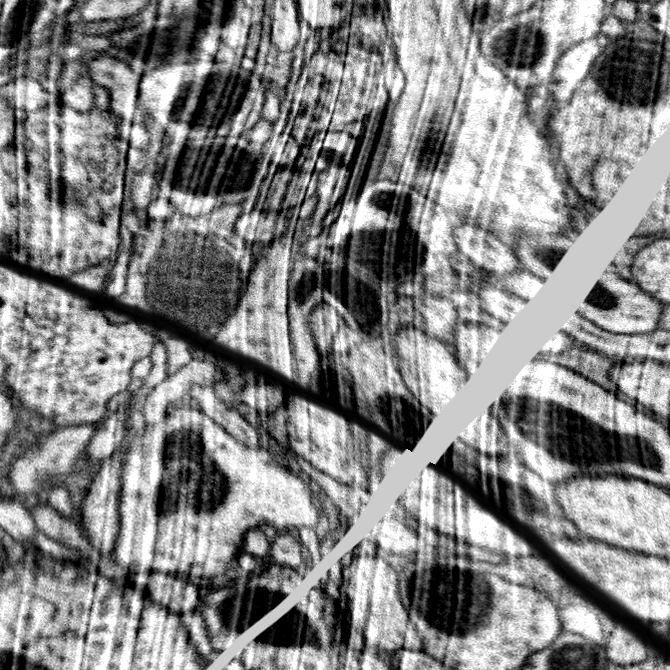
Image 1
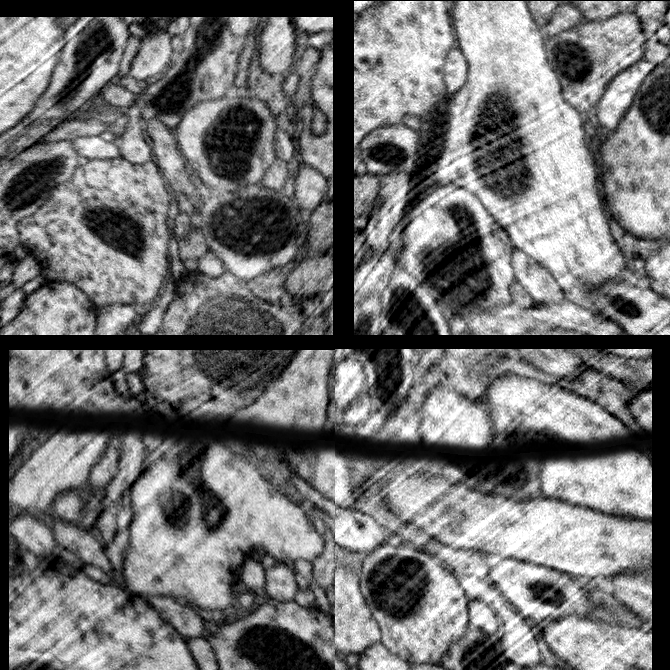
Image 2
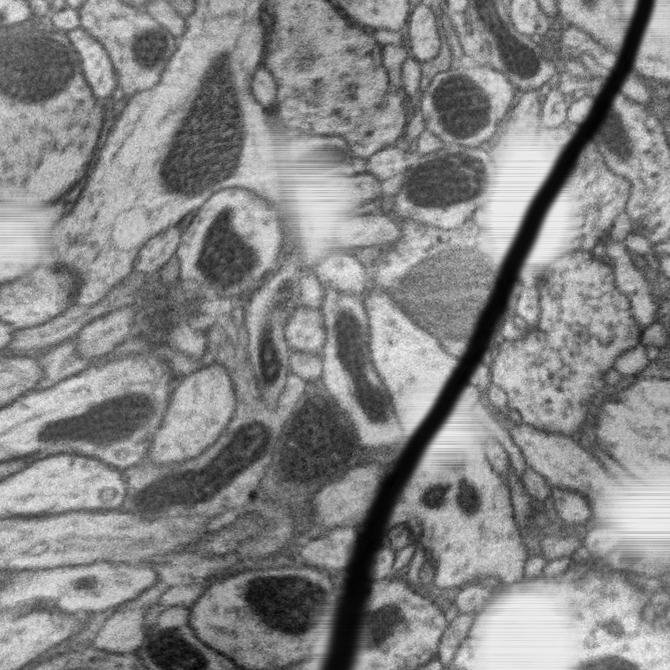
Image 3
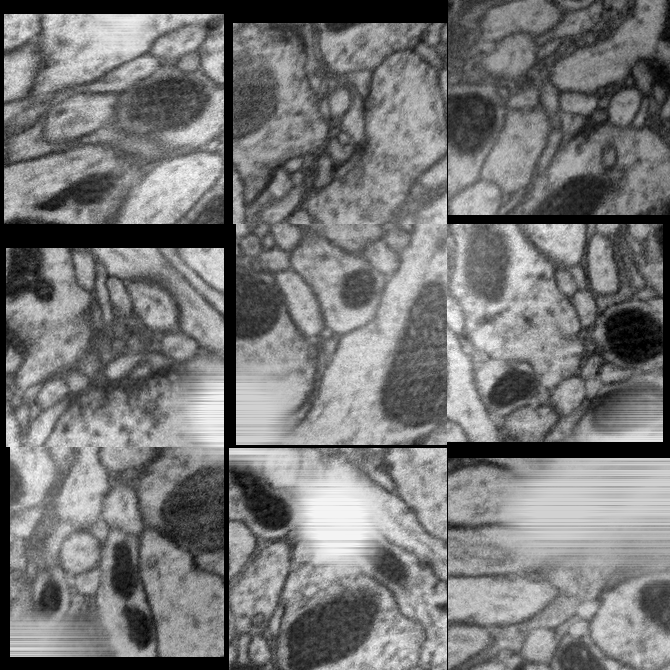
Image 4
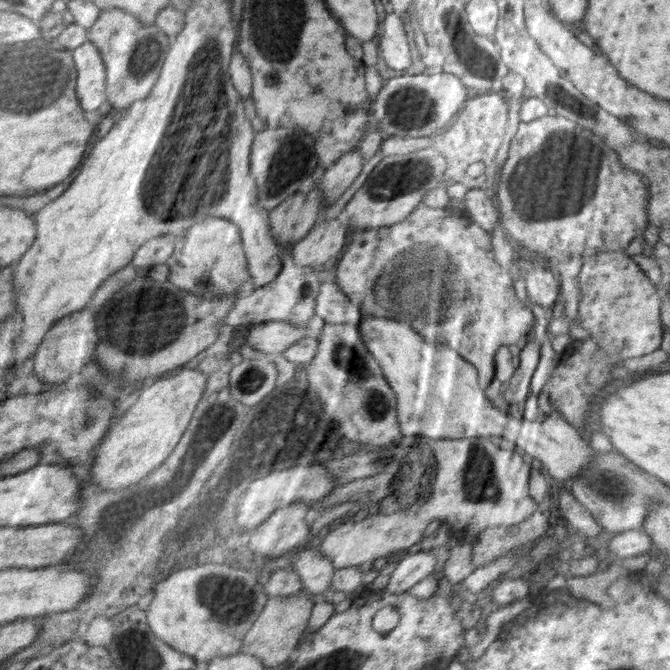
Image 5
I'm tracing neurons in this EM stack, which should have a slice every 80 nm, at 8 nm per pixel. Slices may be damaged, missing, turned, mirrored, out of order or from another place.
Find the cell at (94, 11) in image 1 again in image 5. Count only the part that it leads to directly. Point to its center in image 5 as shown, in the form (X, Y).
(482, 12)

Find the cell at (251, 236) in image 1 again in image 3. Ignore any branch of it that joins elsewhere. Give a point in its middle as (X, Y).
(372, 230)

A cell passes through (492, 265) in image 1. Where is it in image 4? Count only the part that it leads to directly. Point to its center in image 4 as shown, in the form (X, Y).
(185, 41)

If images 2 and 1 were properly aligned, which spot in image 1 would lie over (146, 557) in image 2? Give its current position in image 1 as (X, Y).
(139, 537)

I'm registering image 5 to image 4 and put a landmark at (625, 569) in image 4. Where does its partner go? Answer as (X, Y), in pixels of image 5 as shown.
(184, 560)

